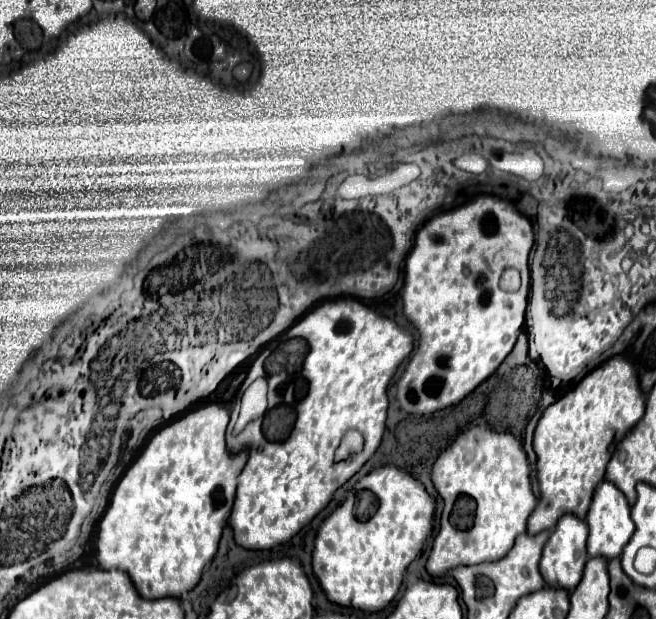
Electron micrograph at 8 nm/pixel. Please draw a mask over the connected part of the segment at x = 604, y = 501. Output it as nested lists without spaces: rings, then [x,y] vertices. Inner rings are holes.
[[[603,480],[593,494],[593,502],[591,508],[587,512],[585,522],[589,524],[589,540],[587,540],[587,552],[589,556],[605,556],[607,560],[615,558],[621,554],[623,546],[629,542],[631,534],[633,534],[633,522],[629,518],[629,502],[625,498],[625,494],[615,488],[613,482]]]

